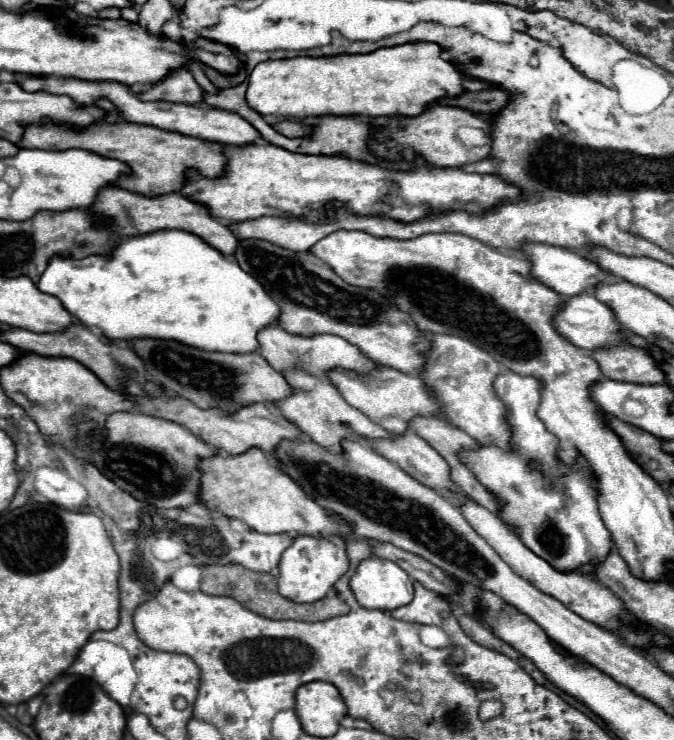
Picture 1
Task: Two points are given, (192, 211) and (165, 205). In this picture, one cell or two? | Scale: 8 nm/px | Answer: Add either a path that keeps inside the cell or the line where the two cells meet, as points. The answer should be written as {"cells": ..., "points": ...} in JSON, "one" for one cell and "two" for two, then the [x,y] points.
{"cells":"one","points":[[178,210]]}

